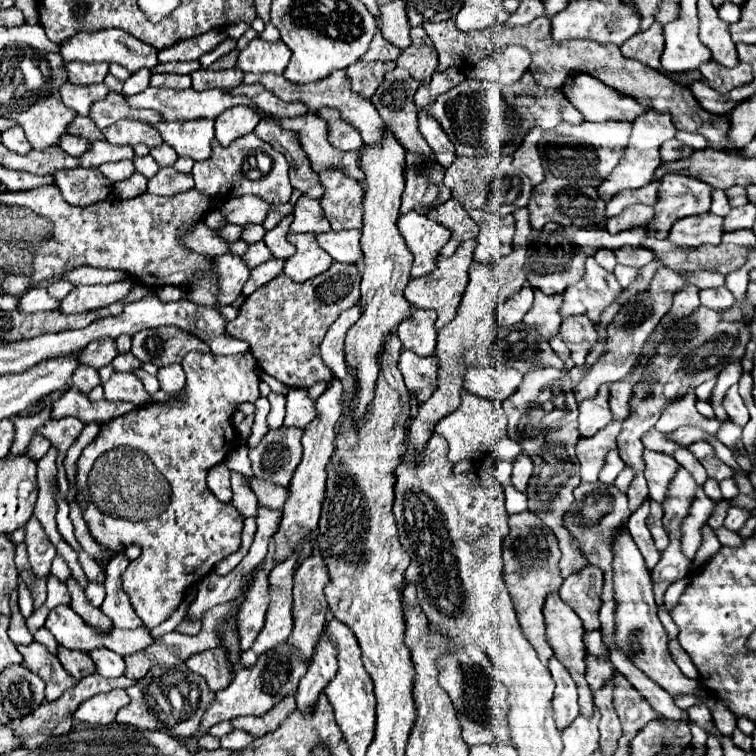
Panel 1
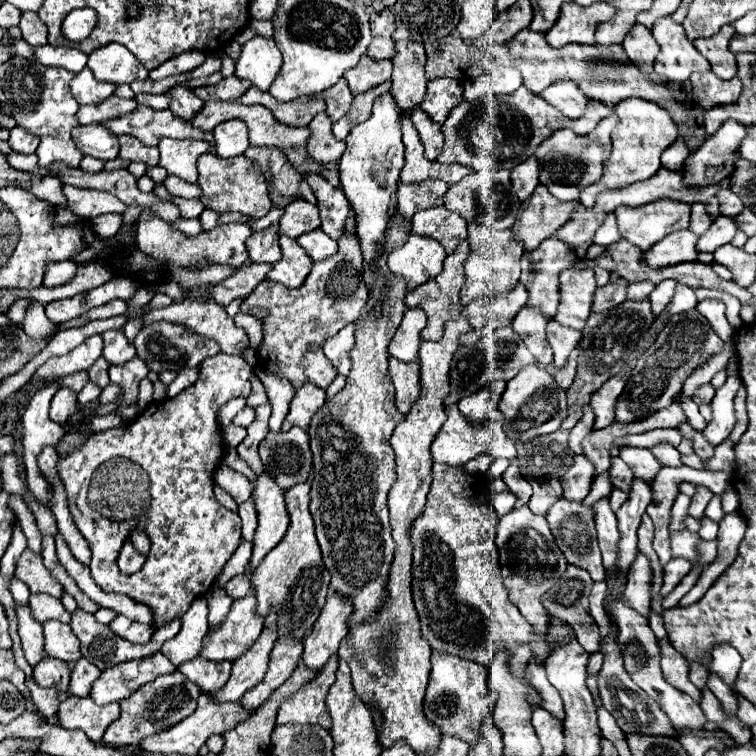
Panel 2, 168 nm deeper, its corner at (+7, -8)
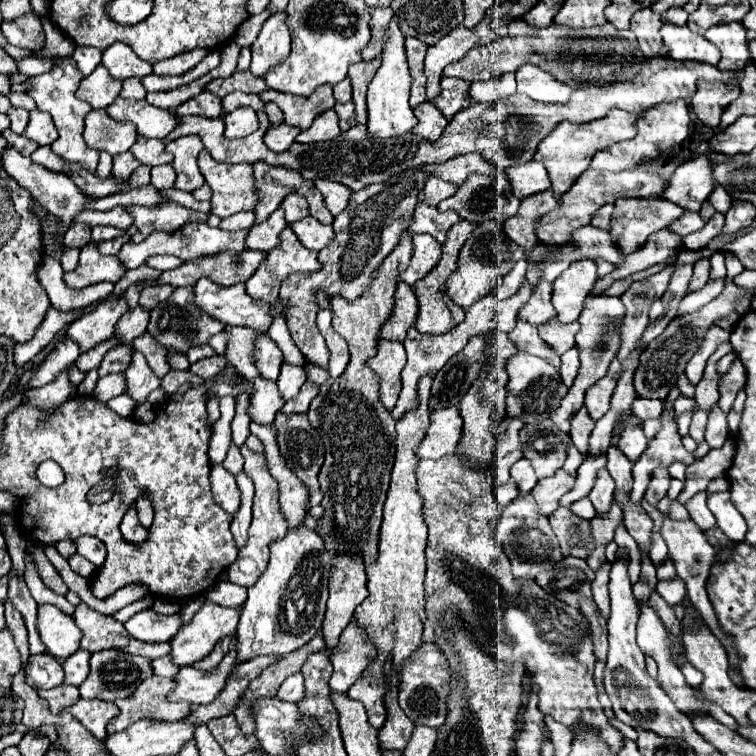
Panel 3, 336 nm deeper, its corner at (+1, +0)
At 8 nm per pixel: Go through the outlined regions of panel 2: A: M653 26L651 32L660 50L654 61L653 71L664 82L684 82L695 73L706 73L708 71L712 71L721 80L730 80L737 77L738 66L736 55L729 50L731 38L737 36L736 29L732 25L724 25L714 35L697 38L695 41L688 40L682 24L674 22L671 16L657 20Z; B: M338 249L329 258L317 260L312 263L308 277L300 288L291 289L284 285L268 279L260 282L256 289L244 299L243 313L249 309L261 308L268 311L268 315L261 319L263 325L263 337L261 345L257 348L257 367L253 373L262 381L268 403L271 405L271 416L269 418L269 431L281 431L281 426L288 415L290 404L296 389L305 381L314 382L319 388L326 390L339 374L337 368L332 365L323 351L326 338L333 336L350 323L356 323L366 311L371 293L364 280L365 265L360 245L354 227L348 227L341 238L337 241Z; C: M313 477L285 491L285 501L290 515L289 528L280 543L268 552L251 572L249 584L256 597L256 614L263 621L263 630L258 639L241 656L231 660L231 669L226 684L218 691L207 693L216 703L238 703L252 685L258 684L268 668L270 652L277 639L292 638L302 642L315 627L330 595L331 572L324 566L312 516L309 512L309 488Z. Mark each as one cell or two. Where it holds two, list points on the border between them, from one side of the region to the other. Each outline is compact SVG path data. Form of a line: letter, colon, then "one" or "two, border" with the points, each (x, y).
A: two, border (693, 41), (694, 47), (707, 60), (711, 70)
B: two, border (257, 367), (263, 367), (268, 371), (285, 377), (295, 389)
C: two, border (262, 620), (272, 611), (275, 614), (276, 635), (278, 637)

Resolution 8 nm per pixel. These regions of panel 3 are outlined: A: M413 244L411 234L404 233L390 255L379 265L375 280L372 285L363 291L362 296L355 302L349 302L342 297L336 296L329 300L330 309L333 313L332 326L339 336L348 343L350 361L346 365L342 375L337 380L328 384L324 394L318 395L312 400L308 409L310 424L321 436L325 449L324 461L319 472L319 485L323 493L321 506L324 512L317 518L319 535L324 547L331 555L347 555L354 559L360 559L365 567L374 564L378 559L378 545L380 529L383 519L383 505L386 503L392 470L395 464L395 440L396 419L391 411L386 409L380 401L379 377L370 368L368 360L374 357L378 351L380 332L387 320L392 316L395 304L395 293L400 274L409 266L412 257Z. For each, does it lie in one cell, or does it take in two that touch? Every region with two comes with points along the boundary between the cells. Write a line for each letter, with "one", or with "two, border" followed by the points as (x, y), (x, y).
A: one

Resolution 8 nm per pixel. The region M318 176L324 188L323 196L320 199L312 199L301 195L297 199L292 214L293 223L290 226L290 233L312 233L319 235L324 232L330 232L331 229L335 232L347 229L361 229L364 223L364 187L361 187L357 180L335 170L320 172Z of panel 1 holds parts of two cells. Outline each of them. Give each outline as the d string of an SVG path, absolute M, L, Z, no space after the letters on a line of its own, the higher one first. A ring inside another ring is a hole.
M326 170L318 174L324 188L321 208L335 232L363 226L364 187L343 172Z
M301 195L294 207L290 233L319 235L324 232L330 232L331 226L329 225L329 220L325 217L323 208L321 208L320 199L312 199Z

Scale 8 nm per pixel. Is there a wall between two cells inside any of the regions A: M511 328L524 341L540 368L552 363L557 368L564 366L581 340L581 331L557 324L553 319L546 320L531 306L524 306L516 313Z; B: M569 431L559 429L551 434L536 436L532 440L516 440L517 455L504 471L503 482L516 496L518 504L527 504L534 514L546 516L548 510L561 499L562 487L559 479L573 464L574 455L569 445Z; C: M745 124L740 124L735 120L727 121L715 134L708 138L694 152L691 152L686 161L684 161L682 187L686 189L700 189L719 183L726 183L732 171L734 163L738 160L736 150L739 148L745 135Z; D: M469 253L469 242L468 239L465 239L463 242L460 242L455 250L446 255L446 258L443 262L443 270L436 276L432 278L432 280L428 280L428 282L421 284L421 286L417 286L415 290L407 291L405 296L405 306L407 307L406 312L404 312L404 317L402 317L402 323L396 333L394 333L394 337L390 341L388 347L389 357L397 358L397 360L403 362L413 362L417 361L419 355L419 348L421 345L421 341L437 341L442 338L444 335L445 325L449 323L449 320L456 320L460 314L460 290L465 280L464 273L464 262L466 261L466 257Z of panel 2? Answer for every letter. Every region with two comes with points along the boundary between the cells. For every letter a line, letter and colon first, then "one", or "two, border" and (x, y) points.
A: two, border (549, 320), (545, 326), (545, 337), (552, 351), (553, 362)
B: two, border (515, 459), (521, 475), (530, 484), (532, 489), (527, 503)
C: one
D: two, border (407, 308), (419, 307), (425, 314), (426, 323), (420, 332), (421, 340)

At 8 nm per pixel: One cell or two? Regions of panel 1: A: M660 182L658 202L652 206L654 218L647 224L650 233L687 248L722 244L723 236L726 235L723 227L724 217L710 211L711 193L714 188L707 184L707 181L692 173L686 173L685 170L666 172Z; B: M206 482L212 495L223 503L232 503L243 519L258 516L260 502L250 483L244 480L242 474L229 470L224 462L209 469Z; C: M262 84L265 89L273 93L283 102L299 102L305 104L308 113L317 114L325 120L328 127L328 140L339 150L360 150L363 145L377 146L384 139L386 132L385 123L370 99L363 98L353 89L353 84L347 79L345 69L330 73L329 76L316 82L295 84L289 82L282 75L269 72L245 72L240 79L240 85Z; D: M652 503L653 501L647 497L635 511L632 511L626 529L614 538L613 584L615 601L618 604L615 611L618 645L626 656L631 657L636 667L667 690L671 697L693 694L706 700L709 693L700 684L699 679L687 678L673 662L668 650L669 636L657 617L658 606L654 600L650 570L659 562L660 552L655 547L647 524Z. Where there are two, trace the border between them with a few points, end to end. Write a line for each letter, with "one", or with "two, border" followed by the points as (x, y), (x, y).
A: two, border (709, 211), (685, 215), (679, 218), (670, 227), (667, 237)
B: two, border (232, 472), (229, 478), (232, 502)
C: two, border (315, 113), (321, 107), (334, 107), (356, 129), (364, 144)
D: two, border (626, 528), (637, 549), (649, 570)

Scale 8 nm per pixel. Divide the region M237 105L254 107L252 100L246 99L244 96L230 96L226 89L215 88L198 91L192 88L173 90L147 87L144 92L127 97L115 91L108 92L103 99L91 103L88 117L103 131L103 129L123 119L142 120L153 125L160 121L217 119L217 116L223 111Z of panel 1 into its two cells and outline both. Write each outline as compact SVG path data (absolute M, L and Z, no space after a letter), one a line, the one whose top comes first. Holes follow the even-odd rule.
M147 87L144 92L138 92L138 94L127 96L126 104L128 104L129 108L158 112L164 121L196 120L198 118L217 119L219 114L222 114L223 111L233 106L245 105L252 108L254 107L252 100L246 99L244 96L230 96L230 94L226 92L226 89L217 88L198 91L192 88L173 90Z
M110 91L103 99L91 103L88 117L101 131L123 119L142 120L153 125L164 121L158 112L129 108L126 104L126 96L115 91Z

